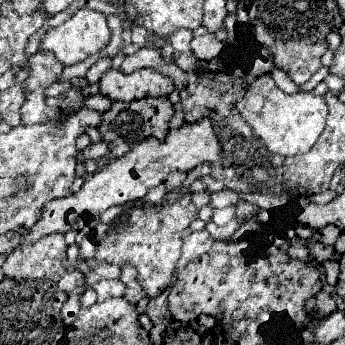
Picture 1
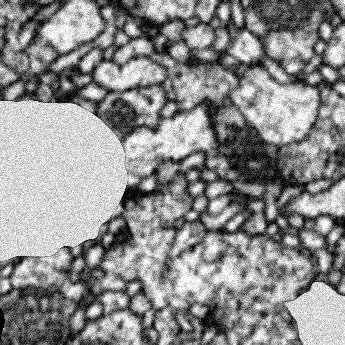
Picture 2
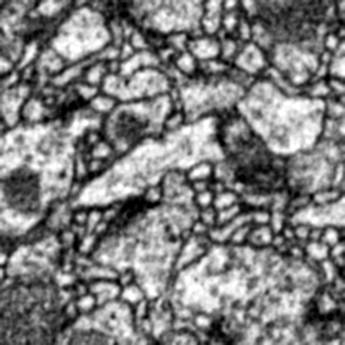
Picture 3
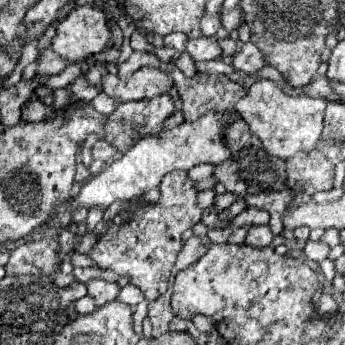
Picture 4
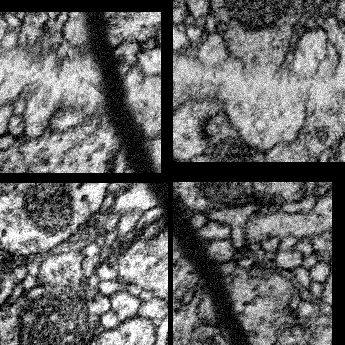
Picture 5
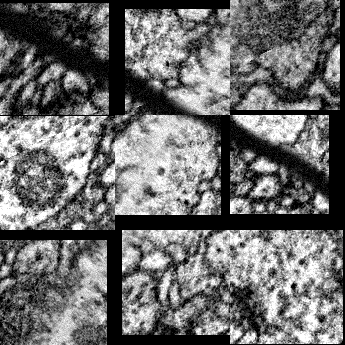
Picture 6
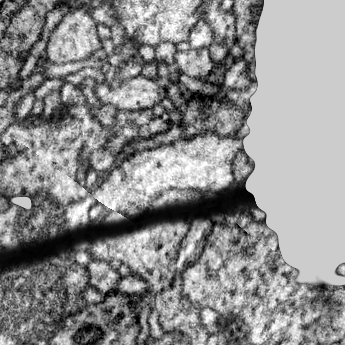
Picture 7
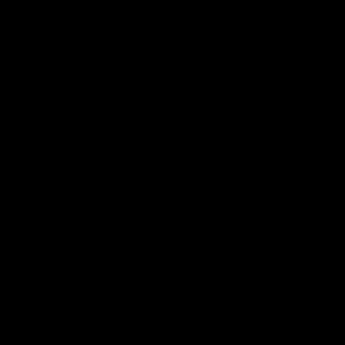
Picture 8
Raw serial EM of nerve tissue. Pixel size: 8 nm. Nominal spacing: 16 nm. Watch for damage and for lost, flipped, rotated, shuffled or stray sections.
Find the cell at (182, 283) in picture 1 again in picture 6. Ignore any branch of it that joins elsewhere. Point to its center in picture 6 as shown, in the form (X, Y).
(283, 274)

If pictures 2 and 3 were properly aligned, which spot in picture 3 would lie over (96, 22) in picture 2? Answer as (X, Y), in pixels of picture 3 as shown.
(103, 33)

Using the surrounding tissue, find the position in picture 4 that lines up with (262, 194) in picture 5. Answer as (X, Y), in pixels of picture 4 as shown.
(296, 182)

